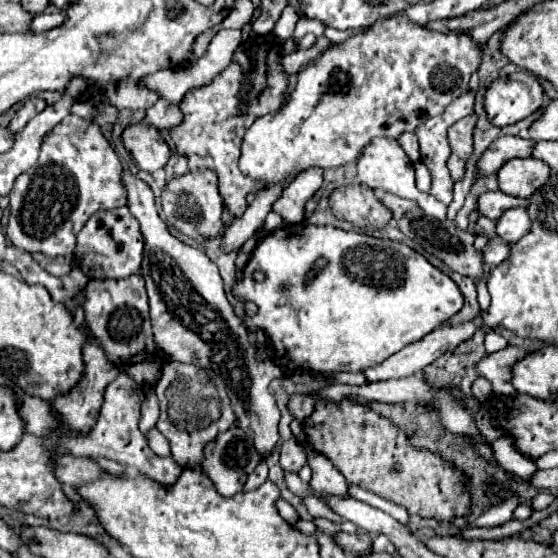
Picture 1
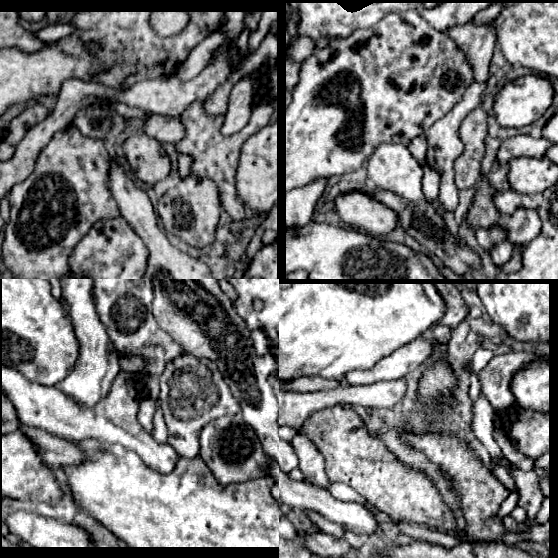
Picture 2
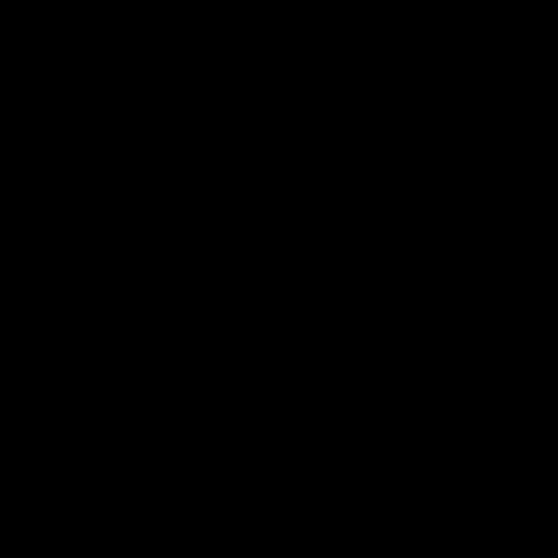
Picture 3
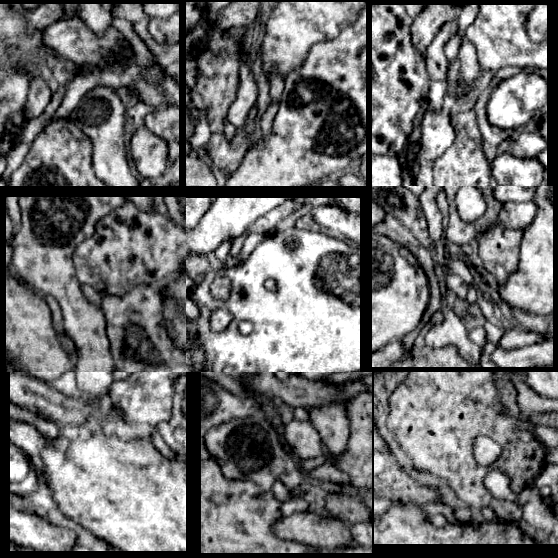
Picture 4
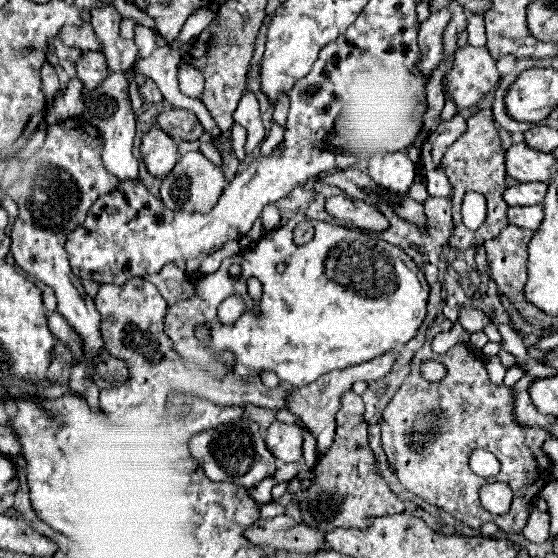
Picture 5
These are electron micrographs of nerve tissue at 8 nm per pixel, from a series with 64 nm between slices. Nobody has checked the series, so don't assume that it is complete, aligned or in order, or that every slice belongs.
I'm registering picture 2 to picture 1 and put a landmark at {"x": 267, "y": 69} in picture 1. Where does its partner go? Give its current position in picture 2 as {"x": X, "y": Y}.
{"x": 265, "y": 81}

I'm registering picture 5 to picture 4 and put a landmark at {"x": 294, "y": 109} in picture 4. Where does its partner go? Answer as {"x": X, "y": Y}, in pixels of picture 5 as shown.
{"x": 300, "y": 108}

